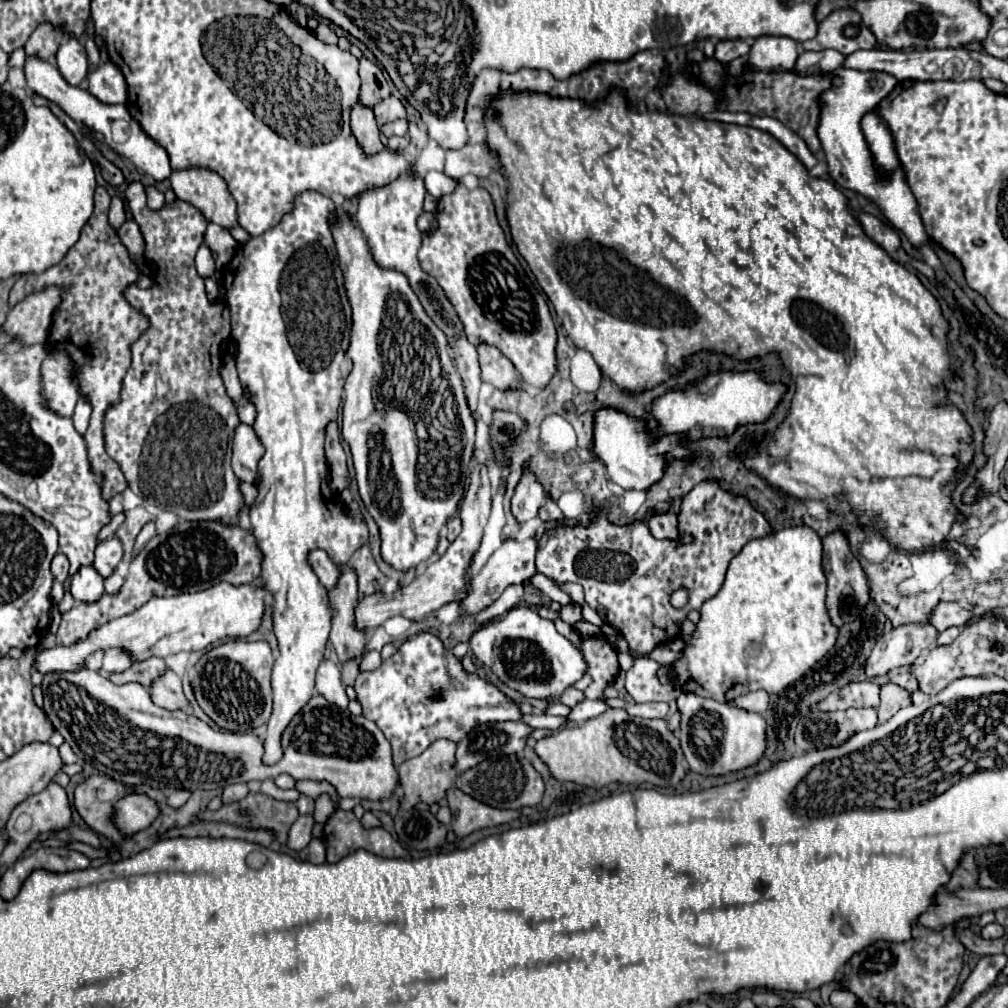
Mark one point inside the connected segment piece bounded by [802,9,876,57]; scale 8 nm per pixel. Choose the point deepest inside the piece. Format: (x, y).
(843, 30)

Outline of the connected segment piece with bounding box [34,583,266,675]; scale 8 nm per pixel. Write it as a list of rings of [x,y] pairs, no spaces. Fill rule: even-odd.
[[[220,583],[198,593],[152,597],[152,601],[136,609],[136,613],[108,621],[90,631],[88,637],[74,641],[72,645],[56,643],[54,647],[36,647],[34,669],[42,675],[60,671],[80,671],[86,667],[86,659],[90,655],[112,647],[128,651],[132,661],[146,661],[150,657],[164,659],[180,651],[202,651],[222,639],[242,639],[258,629],[264,613],[264,597],[266,593],[262,587],[234,587],[228,583]]]

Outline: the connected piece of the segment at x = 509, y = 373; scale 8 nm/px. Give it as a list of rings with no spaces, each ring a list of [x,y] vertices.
[[[482,341],[476,347],[476,351],[480,361],[482,381],[488,381],[498,389],[516,389],[522,385],[522,379],[518,377],[514,365],[500,353],[498,347]]]

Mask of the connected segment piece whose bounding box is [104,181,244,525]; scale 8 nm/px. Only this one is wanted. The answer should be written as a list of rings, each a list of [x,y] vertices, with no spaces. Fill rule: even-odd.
[[[140,181],[128,183],[124,195],[146,243],[144,257],[154,263],[154,285],[150,289],[140,289],[136,284],[126,288],[126,299],[150,321],[150,327],[130,345],[132,365],[122,381],[122,399],[118,405],[108,409],[104,421],[106,451],[120,465],[128,487],[142,499],[150,499],[158,507],[168,507],[168,511],[186,521],[220,521],[224,525],[238,525],[238,513],[244,505],[244,497],[240,491],[240,479],[234,475],[230,459],[232,439],[240,419],[238,407],[228,397],[220,375],[224,301],[210,301],[206,297],[204,279],[198,275],[194,265],[194,257],[204,241],[208,221],[200,209],[180,199],[152,211],[146,205],[144,185]],[[148,345],[154,345],[160,351],[158,361],[152,365],[144,365],[142,361],[142,353]]]

